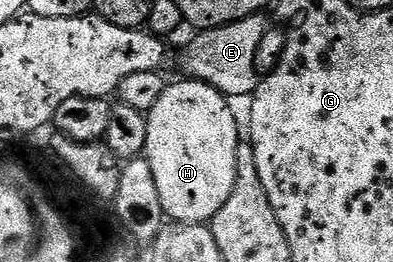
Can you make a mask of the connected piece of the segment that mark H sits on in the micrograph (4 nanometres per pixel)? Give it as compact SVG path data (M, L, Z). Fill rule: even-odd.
M182 78L179 84L167 83L160 102L152 106L148 122L148 142L144 157L151 164L159 190L160 206L171 221L179 224L206 224L228 202L238 177L238 120L230 109L231 101L210 84Z

